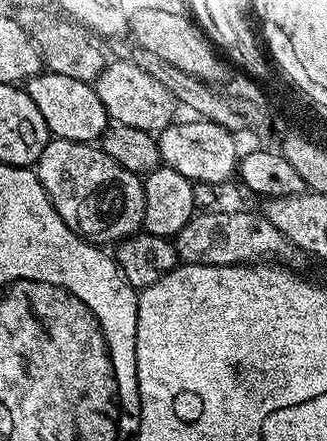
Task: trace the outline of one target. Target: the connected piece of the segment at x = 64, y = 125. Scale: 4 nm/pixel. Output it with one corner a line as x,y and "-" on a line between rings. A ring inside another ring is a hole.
43,71
25,82
24,88
32,103
36,103
40,115
44,115
44,123
54,137
94,143
106,132
106,108
104,103
100,103
100,95
96,95
93,84
72,79
71,76

